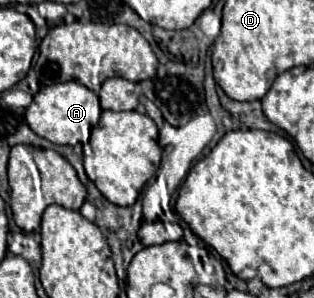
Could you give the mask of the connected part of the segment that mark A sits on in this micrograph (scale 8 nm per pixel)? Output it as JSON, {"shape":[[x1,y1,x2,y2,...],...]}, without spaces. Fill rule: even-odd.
{"shape":[[77,81,41,87,39,93,33,97,33,103,25,111,25,119,29,127,39,137,55,145,86,144,93,127,99,123,99,117,101,117,99,97]]}

